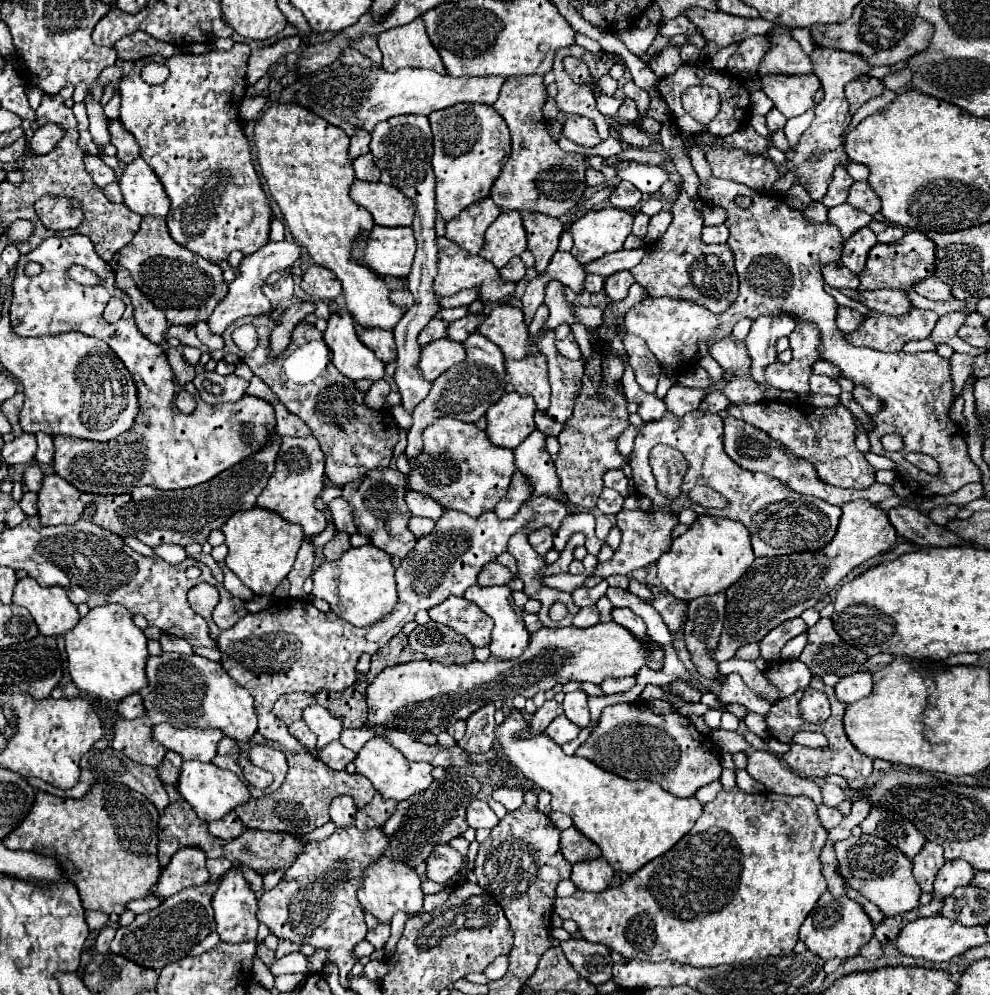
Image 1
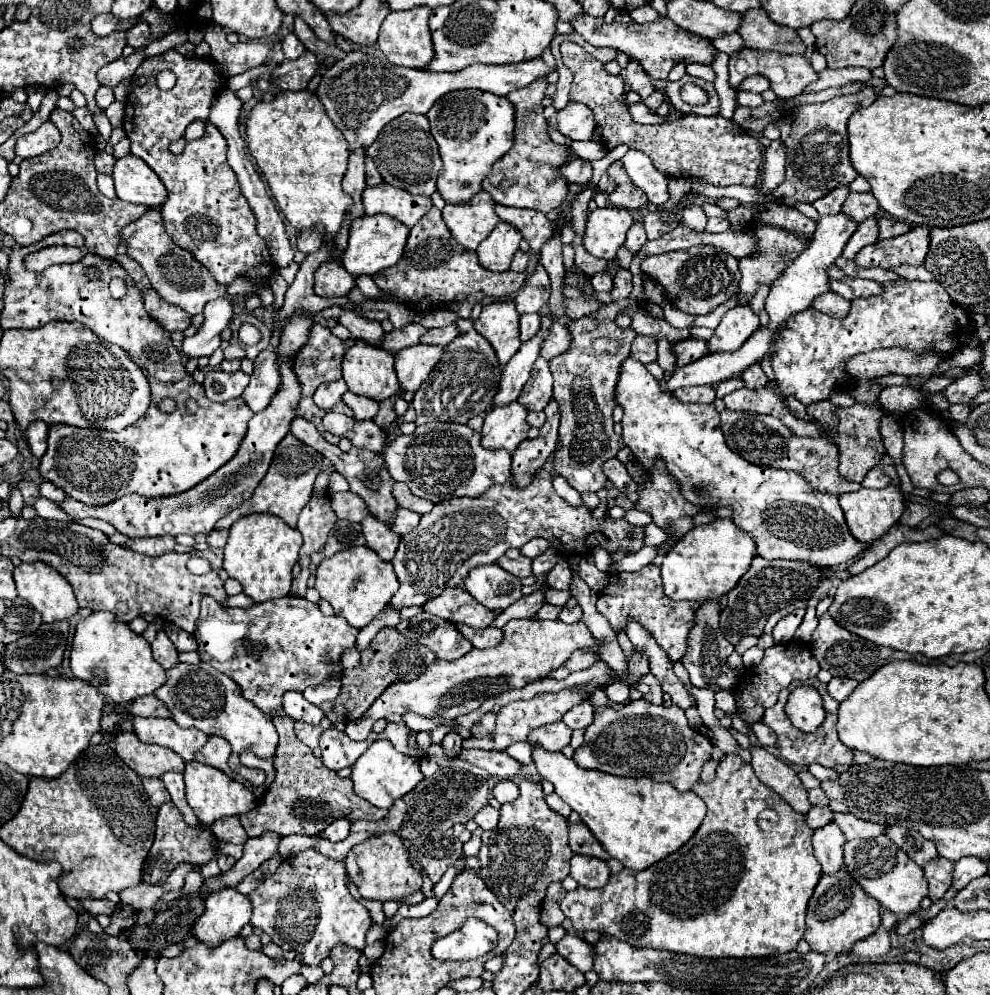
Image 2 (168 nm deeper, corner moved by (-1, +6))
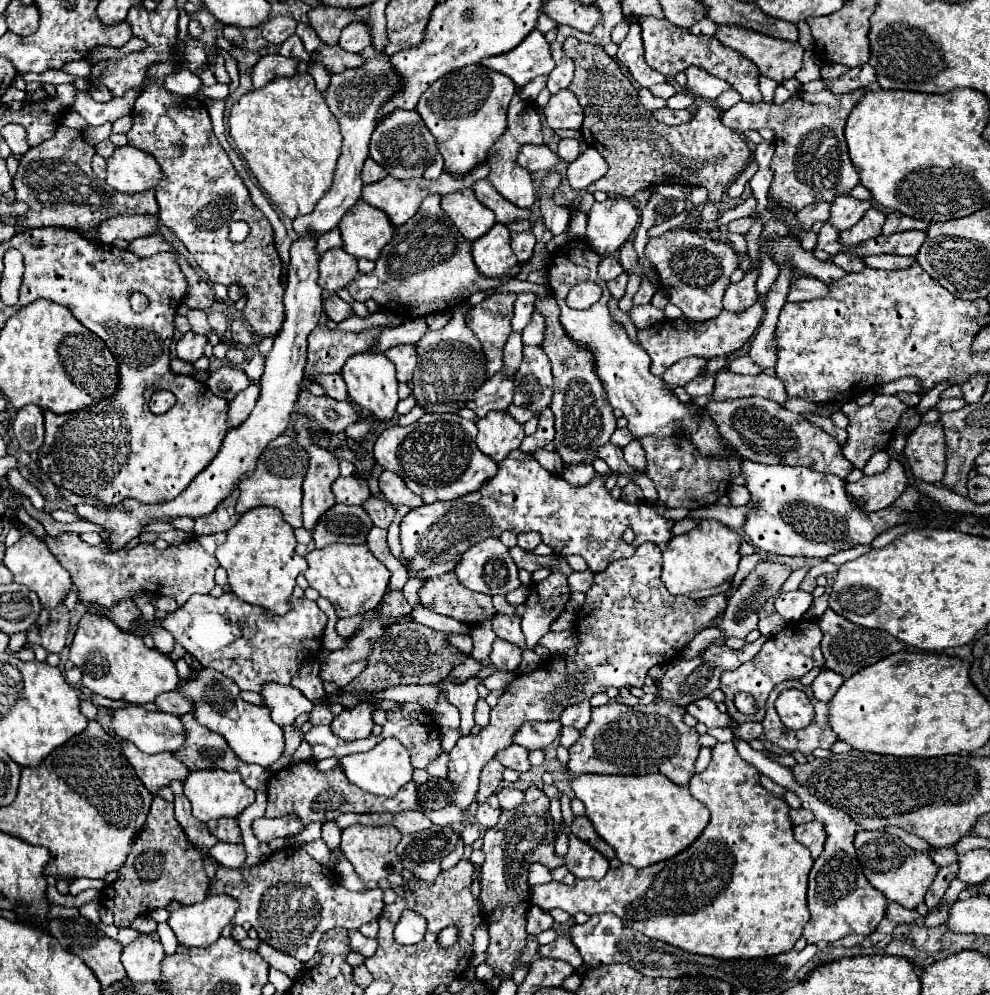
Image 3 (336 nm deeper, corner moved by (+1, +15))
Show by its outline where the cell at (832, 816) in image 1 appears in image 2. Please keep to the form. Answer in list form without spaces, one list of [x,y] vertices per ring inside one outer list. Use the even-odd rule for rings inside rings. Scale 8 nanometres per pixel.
[[[813,806],[813,808],[809,810],[809,814],[805,816],[807,826],[811,826],[813,830],[825,826],[825,824],[831,822],[831,820],[833,820],[833,812],[831,812],[829,808],[819,808],[819,806]]]

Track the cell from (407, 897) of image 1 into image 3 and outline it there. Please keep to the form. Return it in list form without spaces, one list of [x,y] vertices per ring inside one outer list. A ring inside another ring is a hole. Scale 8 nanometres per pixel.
[[[351,825],[343,829],[341,835],[341,851],[345,857],[353,863],[355,873],[365,883],[379,883],[381,879],[387,879],[389,875],[401,873],[403,865],[399,861],[399,855],[395,851],[397,843],[401,839],[401,833],[395,827],[365,827],[365,825]]]

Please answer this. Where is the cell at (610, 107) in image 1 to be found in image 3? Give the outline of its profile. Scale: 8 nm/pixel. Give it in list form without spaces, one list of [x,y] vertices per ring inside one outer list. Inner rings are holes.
[[[639,89],[639,101],[641,101],[649,111],[665,107],[665,99],[657,99],[657,97],[653,97],[649,89]]]

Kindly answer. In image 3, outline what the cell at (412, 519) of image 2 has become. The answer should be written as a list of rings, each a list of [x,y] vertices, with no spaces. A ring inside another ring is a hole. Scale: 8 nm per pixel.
[[[367,499],[365,503],[363,503],[363,507],[365,507],[365,511],[369,513],[369,517],[371,517],[371,521],[373,521],[373,525],[377,525],[377,527],[381,527],[381,529],[389,529],[389,525],[393,523],[393,519],[395,519],[395,507],[389,503],[389,501],[383,501],[383,499]]]

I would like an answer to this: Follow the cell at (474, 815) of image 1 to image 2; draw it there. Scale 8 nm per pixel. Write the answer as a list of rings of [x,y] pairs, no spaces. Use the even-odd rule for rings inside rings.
[[[485,806],[483,810],[479,810],[473,818],[483,830],[493,830],[499,822],[499,810],[495,810],[493,806]]]

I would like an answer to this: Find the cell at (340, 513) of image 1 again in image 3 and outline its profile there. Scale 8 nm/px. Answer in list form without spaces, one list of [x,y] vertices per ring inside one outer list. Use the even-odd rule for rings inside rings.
[[[351,475],[351,477],[339,477],[333,483],[333,495],[337,503],[345,505],[363,505],[363,501],[369,499],[369,487],[367,481]]]

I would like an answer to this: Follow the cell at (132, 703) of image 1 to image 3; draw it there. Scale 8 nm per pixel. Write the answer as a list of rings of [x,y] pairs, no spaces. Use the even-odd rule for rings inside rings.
[[[169,691],[169,693],[163,693],[155,699],[155,705],[161,709],[161,711],[167,711],[167,713],[173,713],[173,715],[185,715],[191,711],[191,703],[187,699],[183,699],[181,695]]]

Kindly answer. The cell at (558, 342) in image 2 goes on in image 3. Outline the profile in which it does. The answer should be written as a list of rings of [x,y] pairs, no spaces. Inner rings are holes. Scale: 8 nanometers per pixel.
[[[539,311],[533,313],[529,325],[523,329],[523,343],[525,345],[541,345],[545,337],[545,321]]]

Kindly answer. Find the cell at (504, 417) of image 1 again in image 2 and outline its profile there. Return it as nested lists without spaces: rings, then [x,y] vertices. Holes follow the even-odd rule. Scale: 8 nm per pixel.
[[[511,402],[509,406],[495,406],[485,416],[485,424],[481,430],[481,446],[487,450],[507,450],[515,452],[517,446],[527,440],[529,424],[525,422],[527,410],[519,406],[519,402]]]

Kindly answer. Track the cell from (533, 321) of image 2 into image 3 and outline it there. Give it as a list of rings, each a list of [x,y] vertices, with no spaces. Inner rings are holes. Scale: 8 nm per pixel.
[[[515,331],[511,333],[507,345],[505,345],[505,351],[503,351],[503,369],[507,369],[507,373],[513,373],[519,369],[521,361],[523,361],[523,339],[521,339],[521,333]]]

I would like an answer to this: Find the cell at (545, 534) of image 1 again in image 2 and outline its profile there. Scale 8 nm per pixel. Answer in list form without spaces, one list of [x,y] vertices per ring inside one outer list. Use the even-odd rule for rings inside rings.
[[[533,538],[521,548],[521,554],[527,558],[535,558],[535,556],[543,554],[547,548],[549,548],[549,542],[545,542],[545,538]]]

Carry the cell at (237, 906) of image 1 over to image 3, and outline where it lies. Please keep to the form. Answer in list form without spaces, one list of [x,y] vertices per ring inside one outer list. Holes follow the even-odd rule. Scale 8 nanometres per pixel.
[[[207,895],[201,903],[181,907],[171,913],[169,925],[185,947],[209,947],[231,921],[239,903],[227,895]]]

